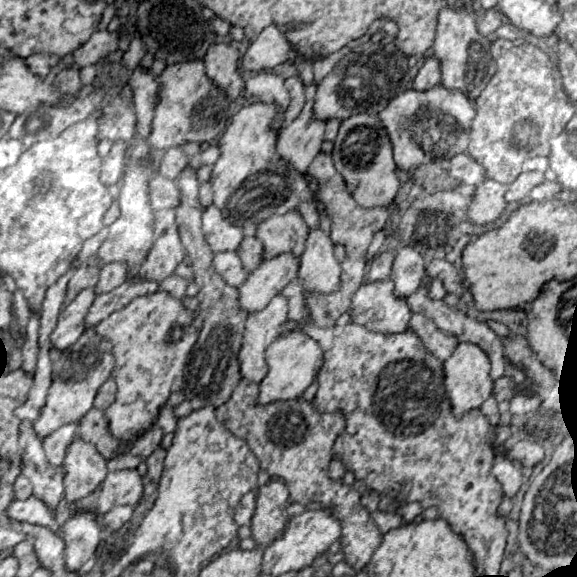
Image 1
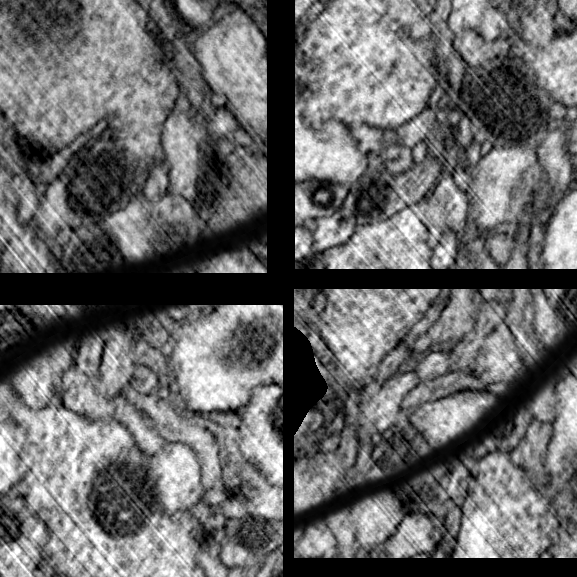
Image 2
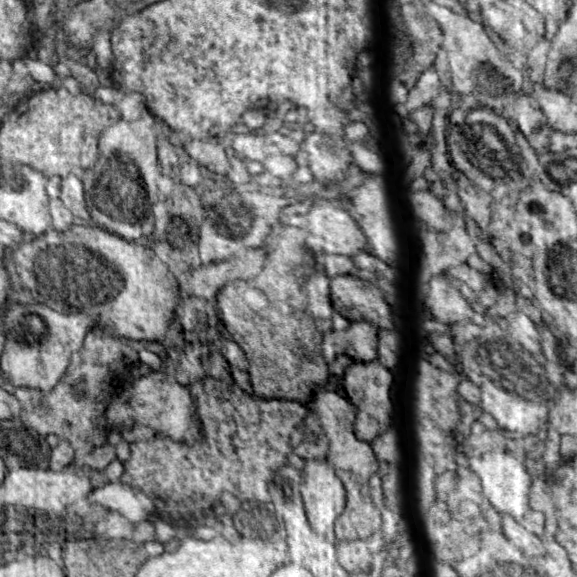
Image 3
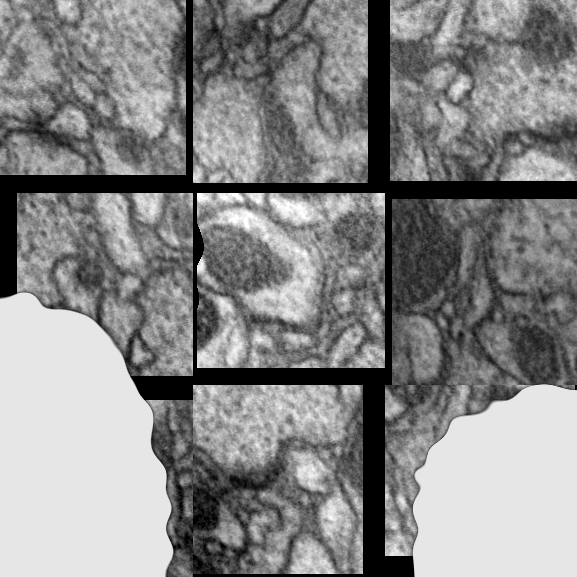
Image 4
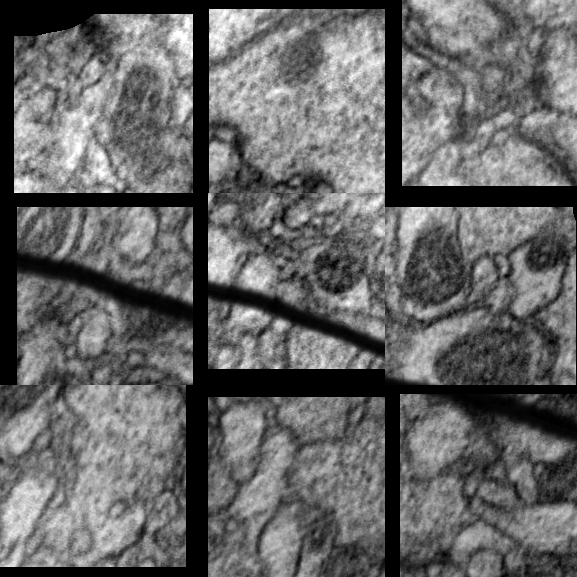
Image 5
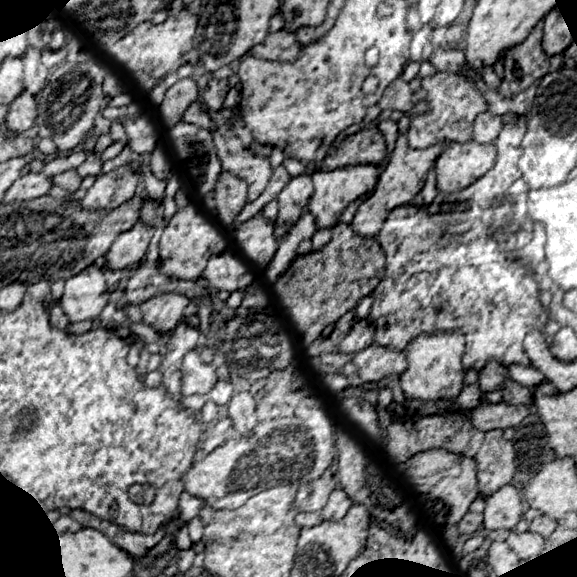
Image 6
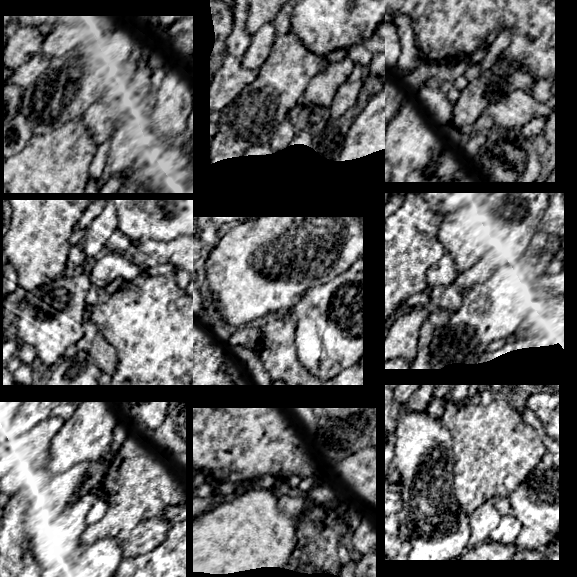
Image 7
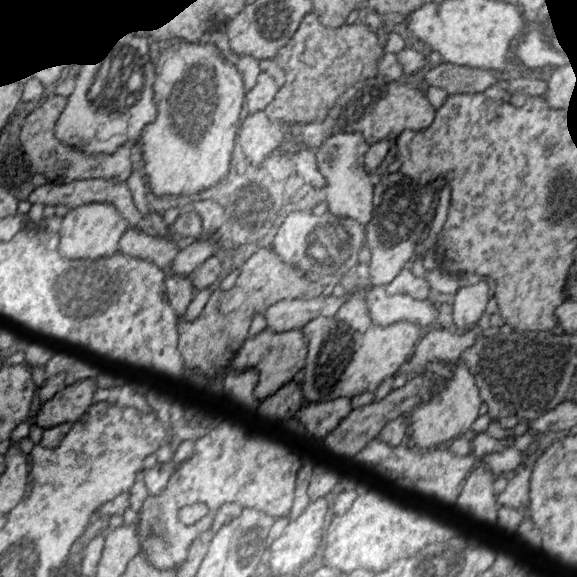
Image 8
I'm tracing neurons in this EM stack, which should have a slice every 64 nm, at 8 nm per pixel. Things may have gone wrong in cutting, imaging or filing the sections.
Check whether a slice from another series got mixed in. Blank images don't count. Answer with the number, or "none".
none

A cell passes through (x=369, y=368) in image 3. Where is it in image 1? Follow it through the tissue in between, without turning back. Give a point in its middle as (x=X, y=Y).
(x=262, y=329)

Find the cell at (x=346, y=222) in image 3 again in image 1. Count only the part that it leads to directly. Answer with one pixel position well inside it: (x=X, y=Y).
(x=296, y=144)

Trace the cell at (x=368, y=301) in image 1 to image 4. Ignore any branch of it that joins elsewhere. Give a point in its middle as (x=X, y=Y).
(x=389, y=522)

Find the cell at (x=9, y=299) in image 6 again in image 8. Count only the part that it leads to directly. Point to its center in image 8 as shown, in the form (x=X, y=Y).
(x=571, y=317)

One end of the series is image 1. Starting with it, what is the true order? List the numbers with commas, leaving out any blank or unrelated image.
1, 2, 8, 4, 7, 6, 5, 3

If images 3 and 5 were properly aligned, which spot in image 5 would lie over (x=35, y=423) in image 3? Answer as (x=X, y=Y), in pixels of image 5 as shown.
(x=555, y=449)

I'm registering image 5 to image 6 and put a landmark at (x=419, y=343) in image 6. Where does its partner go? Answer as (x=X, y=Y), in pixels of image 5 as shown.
(x=417, y=437)

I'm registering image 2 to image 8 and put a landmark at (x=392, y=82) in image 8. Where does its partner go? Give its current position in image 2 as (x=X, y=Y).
(x=214, y=154)

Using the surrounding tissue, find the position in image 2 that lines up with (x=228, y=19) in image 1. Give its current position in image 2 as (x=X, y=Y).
(x=560, y=99)

